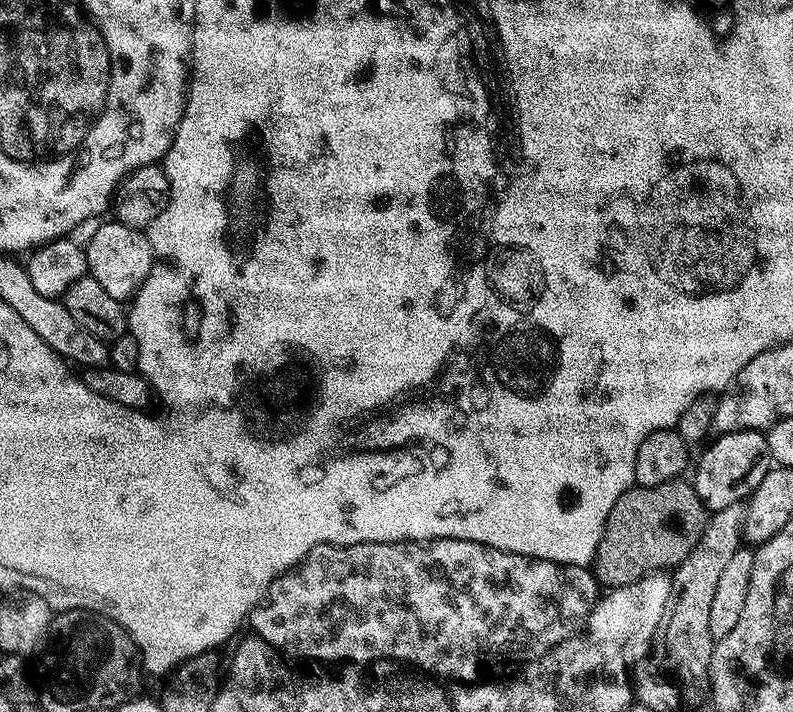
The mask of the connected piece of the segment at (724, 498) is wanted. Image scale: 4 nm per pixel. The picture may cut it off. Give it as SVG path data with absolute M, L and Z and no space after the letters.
M726 432L715 438L717 440L713 439L707 445L709 448L694 464L694 487L709 513L726 510L726 506L734 506L734 502L739 500L747 501L762 478L766 478L768 471L774 467L768 437L764 432Z

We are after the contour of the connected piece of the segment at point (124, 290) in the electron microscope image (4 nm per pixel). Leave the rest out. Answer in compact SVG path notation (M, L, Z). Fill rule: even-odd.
M97 223L92 232L88 244L84 248L86 262L88 263L87 275L99 282L113 298L122 302L128 302L135 297L136 292L146 282L146 278L152 269L152 247L148 241L147 231L139 228L131 228L128 224Z

